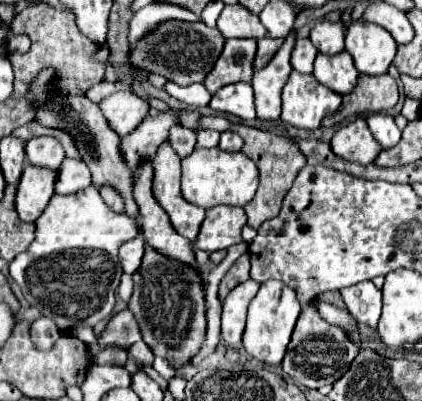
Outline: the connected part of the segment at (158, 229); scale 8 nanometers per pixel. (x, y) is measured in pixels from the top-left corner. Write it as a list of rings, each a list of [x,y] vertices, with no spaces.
[[[143,161],[141,167],[135,171],[133,199],[135,199],[135,203],[139,205],[139,215],[141,215],[141,233],[143,233],[145,241],[147,241],[147,243],[157,251],[157,253],[165,253],[165,257],[171,257],[171,259],[175,259],[175,261],[183,261],[185,265],[191,265],[191,267],[195,267],[195,269],[201,269],[201,267],[197,265],[197,261],[195,261],[193,245],[173,229],[173,225],[171,225],[171,221],[169,221],[165,209],[155,201],[151,185],[153,185],[153,169],[151,169],[151,163],[149,163],[149,161]]]

